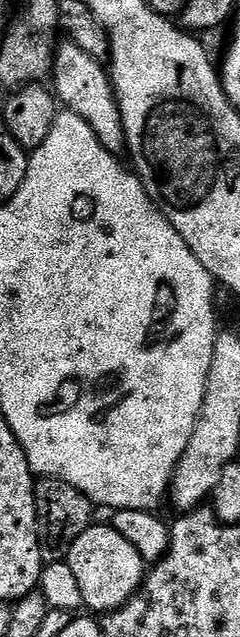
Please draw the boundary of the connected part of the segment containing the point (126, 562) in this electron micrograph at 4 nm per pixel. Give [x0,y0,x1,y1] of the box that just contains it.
[65,523,145,615]

